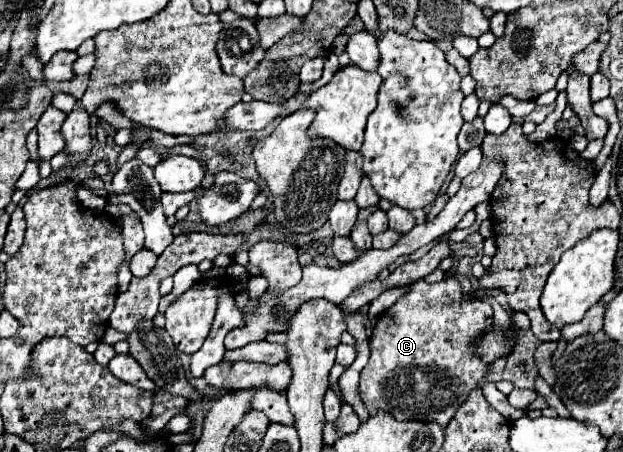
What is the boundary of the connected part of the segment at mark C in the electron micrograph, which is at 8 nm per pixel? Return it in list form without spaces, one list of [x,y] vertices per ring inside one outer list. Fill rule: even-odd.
[[[447,276],[441,282],[429,284],[425,280],[417,280],[409,286],[405,296],[401,296],[393,306],[389,306],[377,320],[373,334],[369,338],[371,358],[361,372],[359,380],[359,396],[369,410],[375,414],[377,410],[389,412],[395,420],[421,420],[421,422],[437,422],[441,428],[449,424],[457,408],[467,400],[469,392],[489,374],[491,364],[483,362],[477,354],[477,342],[493,328],[493,308],[479,300],[465,296],[461,290],[461,282],[455,276]],[[459,346],[465,356],[457,362],[457,358],[445,358],[443,348]]]

